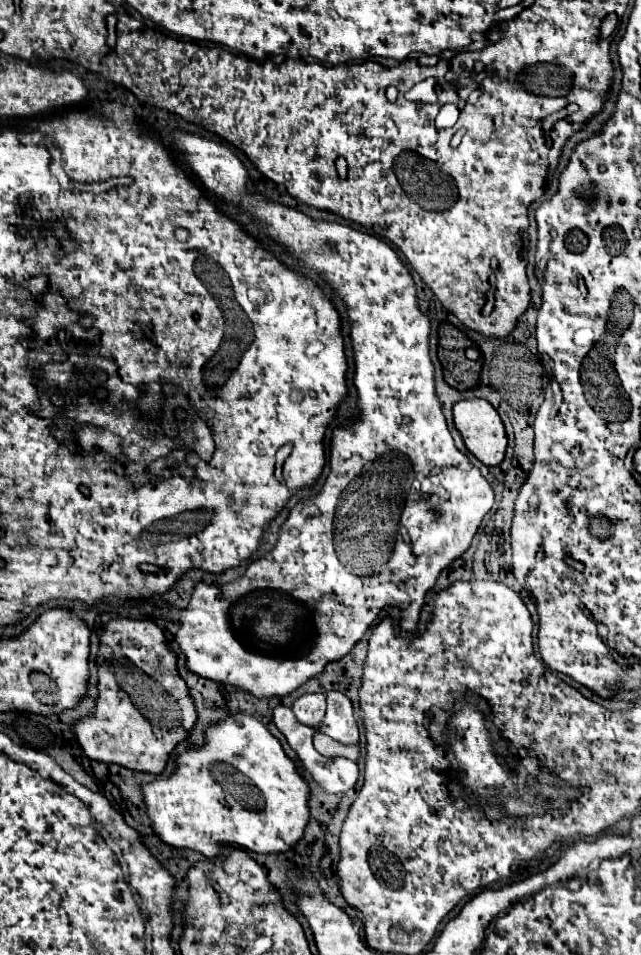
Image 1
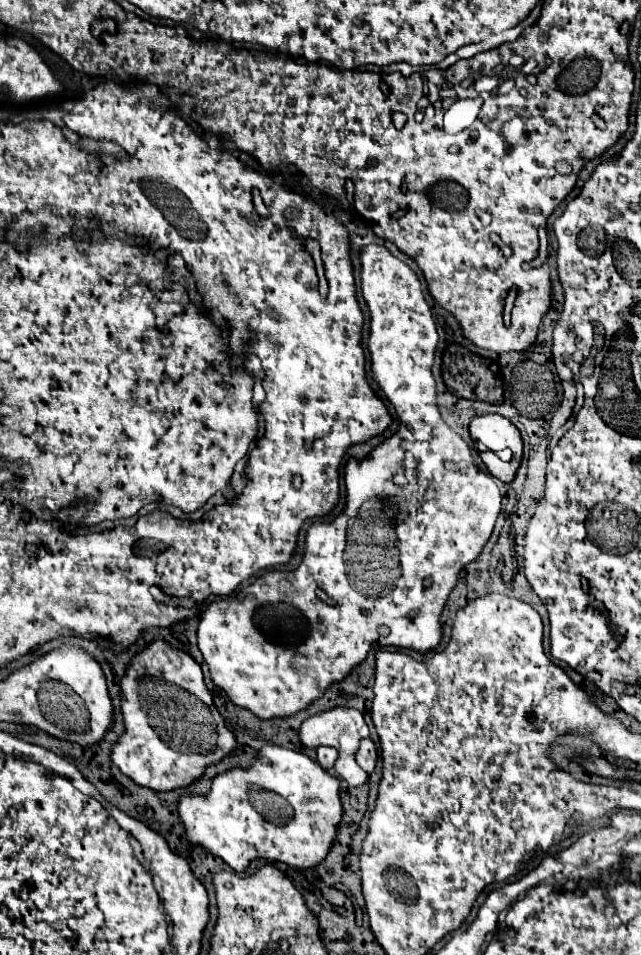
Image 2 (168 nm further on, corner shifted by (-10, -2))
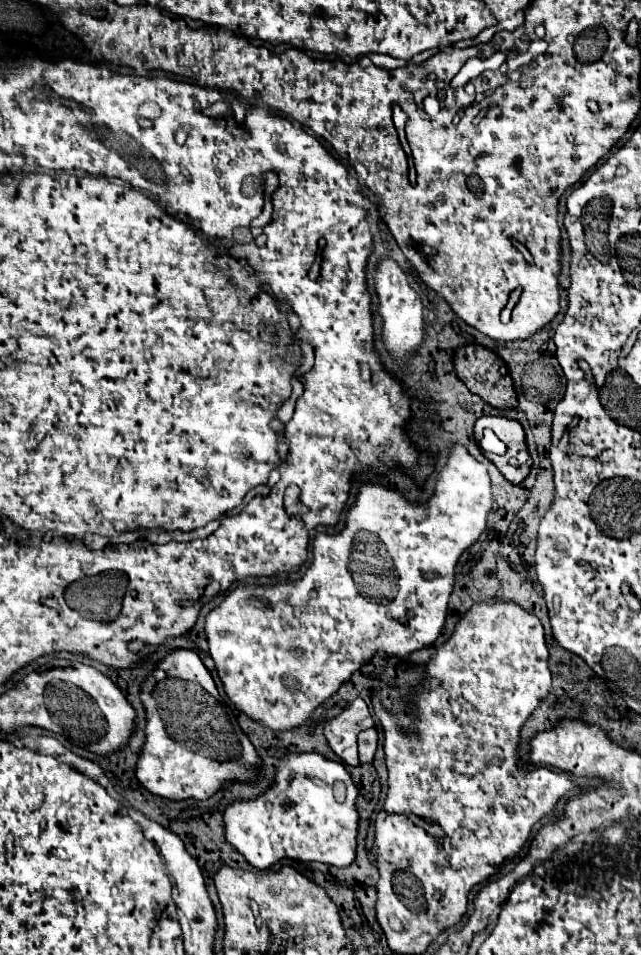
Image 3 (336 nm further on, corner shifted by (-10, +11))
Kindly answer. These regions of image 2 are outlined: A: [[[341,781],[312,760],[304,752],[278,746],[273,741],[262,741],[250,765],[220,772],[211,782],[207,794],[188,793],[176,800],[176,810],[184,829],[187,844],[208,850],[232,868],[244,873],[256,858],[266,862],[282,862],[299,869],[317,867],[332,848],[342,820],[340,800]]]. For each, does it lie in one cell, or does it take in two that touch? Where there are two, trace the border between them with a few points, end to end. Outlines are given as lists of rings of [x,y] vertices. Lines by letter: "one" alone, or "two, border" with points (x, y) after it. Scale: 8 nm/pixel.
A: one

